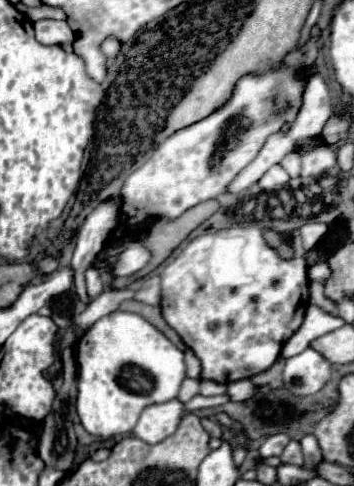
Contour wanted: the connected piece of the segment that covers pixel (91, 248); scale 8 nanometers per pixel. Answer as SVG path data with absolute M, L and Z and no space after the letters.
M103 201L85 219L85 223L79 231L71 267L75 269L75 289L81 297L81 301L85 301L85 303L89 303L89 297L85 293L85 269L91 265L91 261L97 257L97 253L103 249L103 245L111 239L111 235L115 233L117 227L119 227L117 209L113 207L111 201Z

